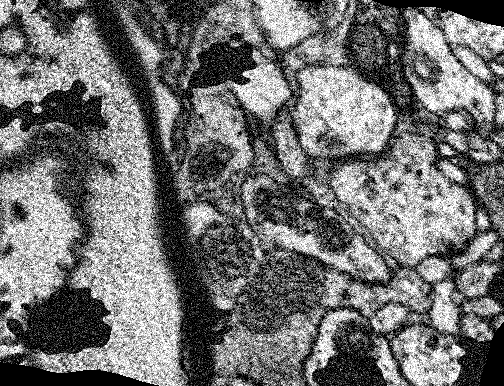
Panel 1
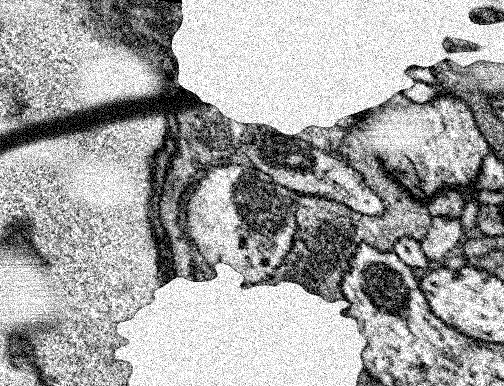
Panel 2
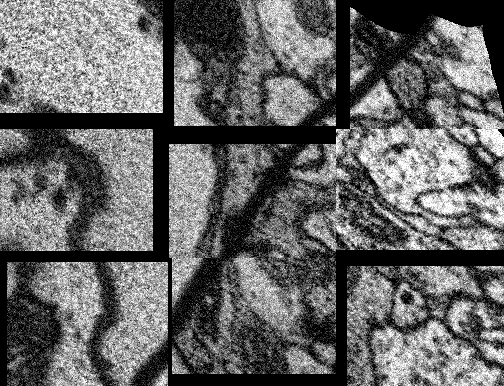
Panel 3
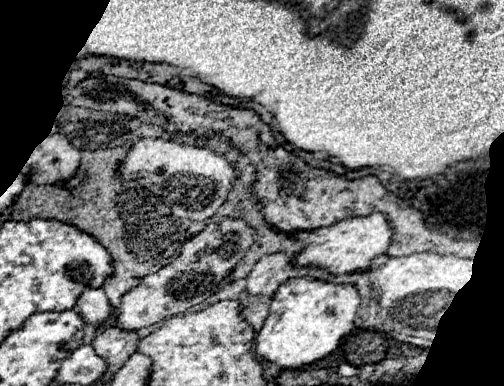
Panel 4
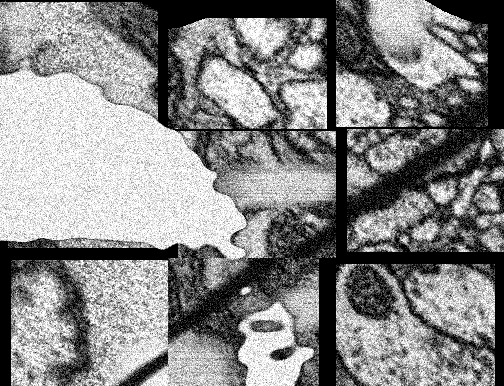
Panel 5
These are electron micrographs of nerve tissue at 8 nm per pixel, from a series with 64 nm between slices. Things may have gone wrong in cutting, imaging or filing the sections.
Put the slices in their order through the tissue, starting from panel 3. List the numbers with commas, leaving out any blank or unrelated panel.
3, 4, 1, 5, 2

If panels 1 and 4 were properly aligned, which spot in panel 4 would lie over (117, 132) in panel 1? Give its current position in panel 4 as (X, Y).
(342, 53)

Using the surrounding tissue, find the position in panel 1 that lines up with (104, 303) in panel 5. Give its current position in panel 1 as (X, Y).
(105, 236)

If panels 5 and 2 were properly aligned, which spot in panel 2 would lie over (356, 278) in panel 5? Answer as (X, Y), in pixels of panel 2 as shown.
(377, 280)

